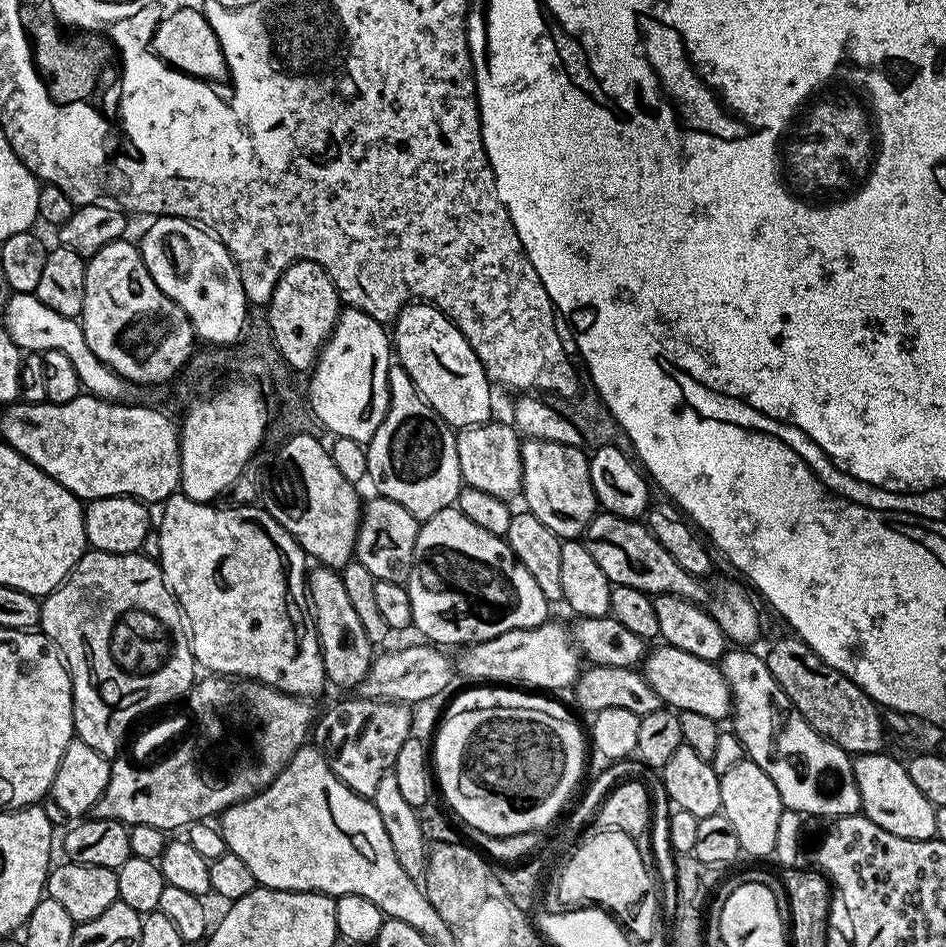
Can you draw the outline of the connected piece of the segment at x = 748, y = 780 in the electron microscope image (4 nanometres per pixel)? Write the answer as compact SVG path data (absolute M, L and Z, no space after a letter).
M745 758L738 762L727 774L720 777L722 802L720 812L734 825L738 834L740 851L747 856L768 856L774 853L774 841L778 835L778 818L786 811L778 786L770 782L766 770L762 770L754 761Z

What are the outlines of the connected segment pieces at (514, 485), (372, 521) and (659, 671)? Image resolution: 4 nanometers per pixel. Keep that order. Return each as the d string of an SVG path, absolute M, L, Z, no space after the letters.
M491 420L472 428L461 429L456 435L461 481L469 488L477 488L491 496L512 498L522 489L521 437L511 424Z
M377 497L363 505L360 513L360 533L356 539L355 559L375 580L405 585L413 564L413 550L417 542L420 522L404 506L392 499Z
M661 643L659 647L645 655L642 671L646 682L654 686L661 705L680 712L706 714L706 718L723 721L723 716L725 719L730 712L731 693L719 667L713 661L694 658L694 654L686 654L686 650L678 650L666 643Z

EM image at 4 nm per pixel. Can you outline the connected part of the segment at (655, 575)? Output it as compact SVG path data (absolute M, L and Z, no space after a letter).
M601 511L586 526L582 543L613 585L634 586L634 590L642 590L651 597L681 596L699 605L705 603L704 599L708 596L705 581L682 570L682 566L678 566L678 562L674 562L674 558L670 558L668 551L654 538L647 523L639 519L627 520L624 516Z

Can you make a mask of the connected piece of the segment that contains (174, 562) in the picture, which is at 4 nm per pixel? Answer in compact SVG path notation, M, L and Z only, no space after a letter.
M173 494L162 504L164 517L160 520L160 556L158 555L158 563L160 569L164 572L164 580L168 583L168 588L179 602L180 611L184 613L188 635L192 641L192 656L205 673L229 678L257 680L257 682L264 683L268 687L285 692L286 695L313 698L312 696L318 695L323 688L326 688L326 677L320 639L316 633L316 622L310 615L310 601L306 591L306 567L304 568L306 553L302 550L299 542L263 507L231 506L232 508L215 508L216 506L212 502L203 504L183 494Z

